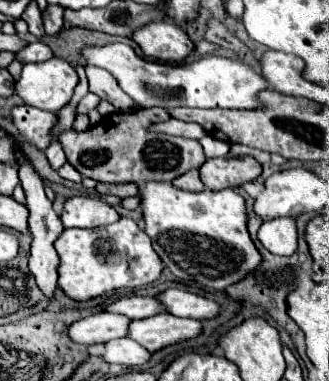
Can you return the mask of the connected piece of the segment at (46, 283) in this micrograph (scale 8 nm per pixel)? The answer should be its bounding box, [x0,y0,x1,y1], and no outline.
[18,159,64,299]

